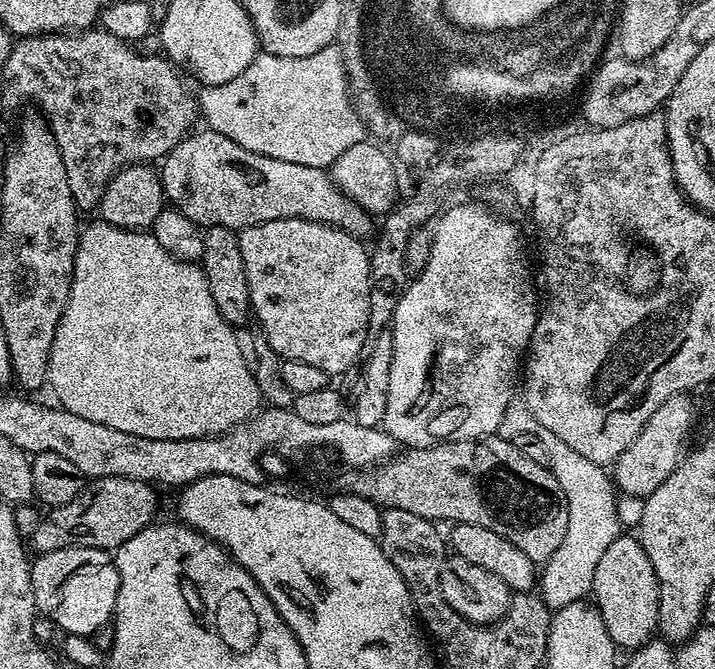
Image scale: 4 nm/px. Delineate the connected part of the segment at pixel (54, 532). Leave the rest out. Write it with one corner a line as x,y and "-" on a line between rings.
101,476
93,479
85,483
74,502
66,502
51,509
41,519
38,530
34,530
30,538
31,551
39,554
63,548
120,548
122,542
134,538
134,534
157,519
155,490
157,491
149,481
125,476

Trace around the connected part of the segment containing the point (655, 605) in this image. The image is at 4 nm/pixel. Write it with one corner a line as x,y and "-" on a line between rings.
622,534
614,542
610,542
606,554
602,554
602,558
598,561
598,570
594,570
590,596
594,601
594,607
602,614
602,622
606,622
606,630
617,649
635,650
647,640
653,639
660,623
660,587
654,574
654,566
650,566
650,558
646,558
646,550
642,550
640,541
635,535

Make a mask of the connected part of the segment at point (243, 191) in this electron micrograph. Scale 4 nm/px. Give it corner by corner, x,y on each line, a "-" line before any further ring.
196,130
185,136
178,146
174,146
174,150
163,157
158,168
165,201
171,207
179,208
195,224
221,224
239,230
271,220
313,220
319,224
341,228
357,238
367,237
367,232
373,231
373,217
342,192
325,169
302,166
298,162
282,162
282,158
266,158
262,154
246,150
246,146
238,146
238,142
226,138
226,134
203,131

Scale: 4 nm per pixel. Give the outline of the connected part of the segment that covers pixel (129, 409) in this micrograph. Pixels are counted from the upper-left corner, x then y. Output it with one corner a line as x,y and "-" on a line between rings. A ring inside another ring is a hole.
95,222
80,233
80,245
76,247
72,285
66,306
62,310
62,318
58,322
58,330
54,334
54,346
50,350
48,363
48,384
57,396
59,407
68,412
78,414
82,418
90,418
90,422
102,422
102,426
114,426
114,430
122,430
122,434
138,434
138,438
206,438
222,436
225,432
243,424
261,407
260,384
240,349
240,340
236,337
237,329
222,318
218,306
214,306
214,294
210,294
210,282
206,282
206,274
199,263
191,260
174,258
158,242
148,230
119,228
113,224

